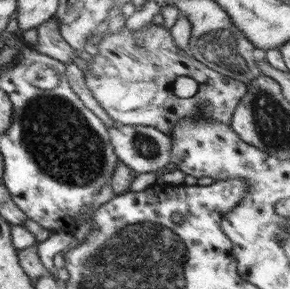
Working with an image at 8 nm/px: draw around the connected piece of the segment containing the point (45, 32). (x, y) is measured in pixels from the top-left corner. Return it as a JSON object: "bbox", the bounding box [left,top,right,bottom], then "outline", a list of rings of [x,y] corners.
{"bbox":[29,20,78,63],"outline":[[[56,20],[43,24],[37,32],[38,43],[29,45],[29,49],[37,49],[43,54],[49,54],[50,57],[66,63],[73,63],[74,59],[78,59],[76,50],[61,36]]]}

